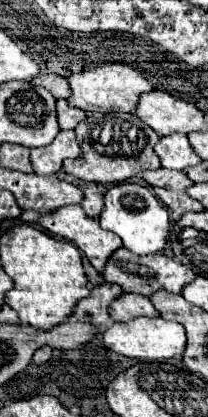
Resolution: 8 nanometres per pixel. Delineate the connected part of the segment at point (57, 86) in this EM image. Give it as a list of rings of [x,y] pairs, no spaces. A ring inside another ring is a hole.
[[[52,73],[50,75],[38,75],[32,79],[32,83],[48,89],[56,99],[68,99],[70,97],[70,85],[60,75],[52,75]]]

